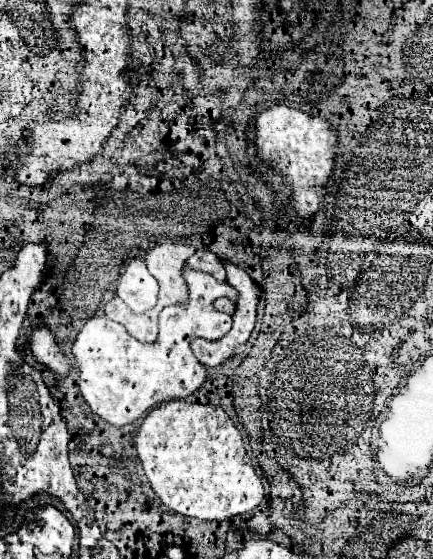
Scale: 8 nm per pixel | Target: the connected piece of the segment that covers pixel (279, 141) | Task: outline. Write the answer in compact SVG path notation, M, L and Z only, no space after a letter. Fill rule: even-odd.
M272 107L256 119L256 147L264 161L272 163L280 173L288 177L288 185L294 195L294 209L306 223L322 207L324 183L328 181L336 155L336 133L322 117L310 117L304 111L292 107Z

